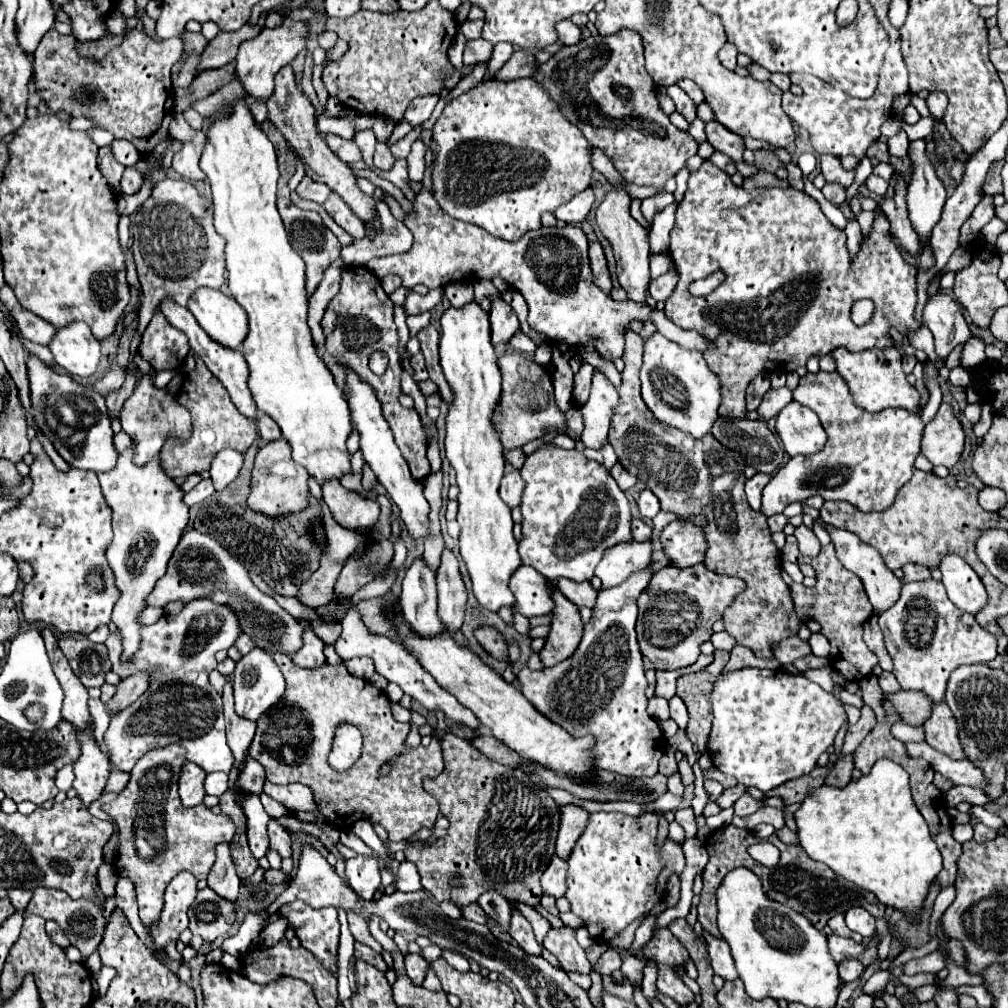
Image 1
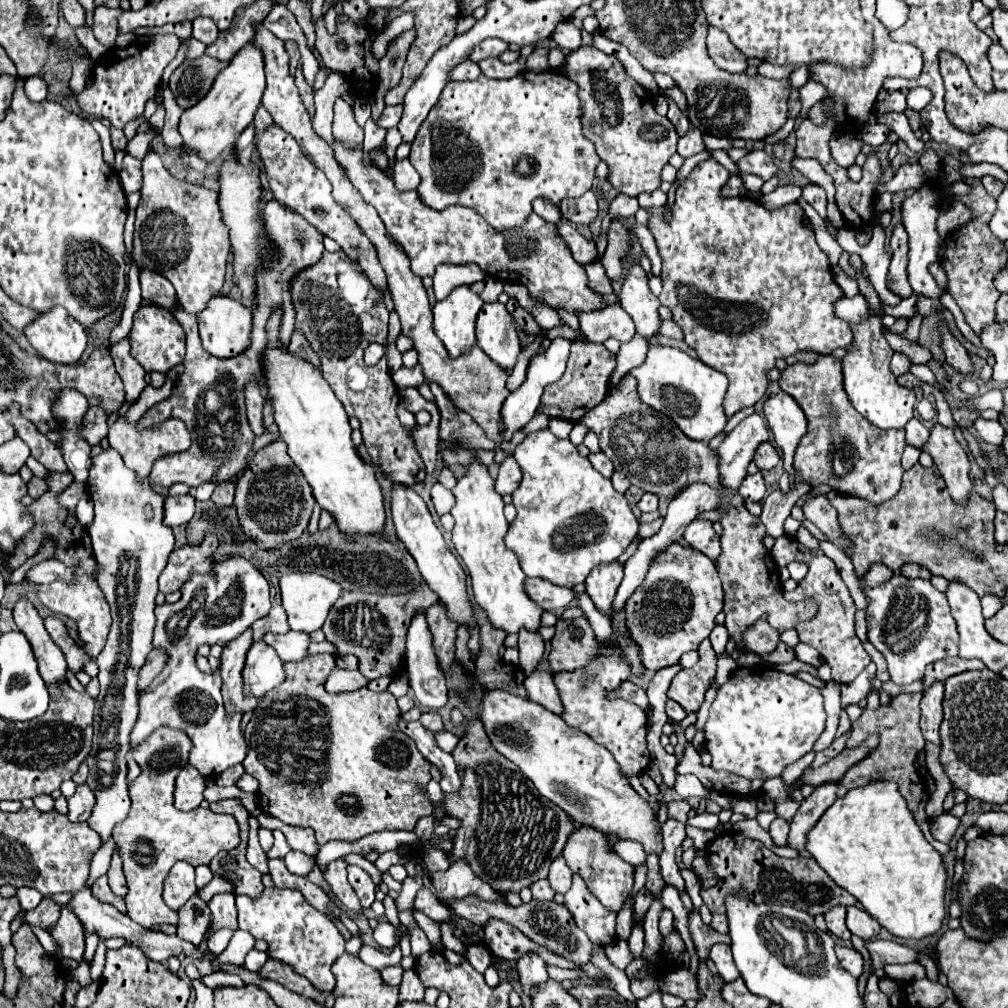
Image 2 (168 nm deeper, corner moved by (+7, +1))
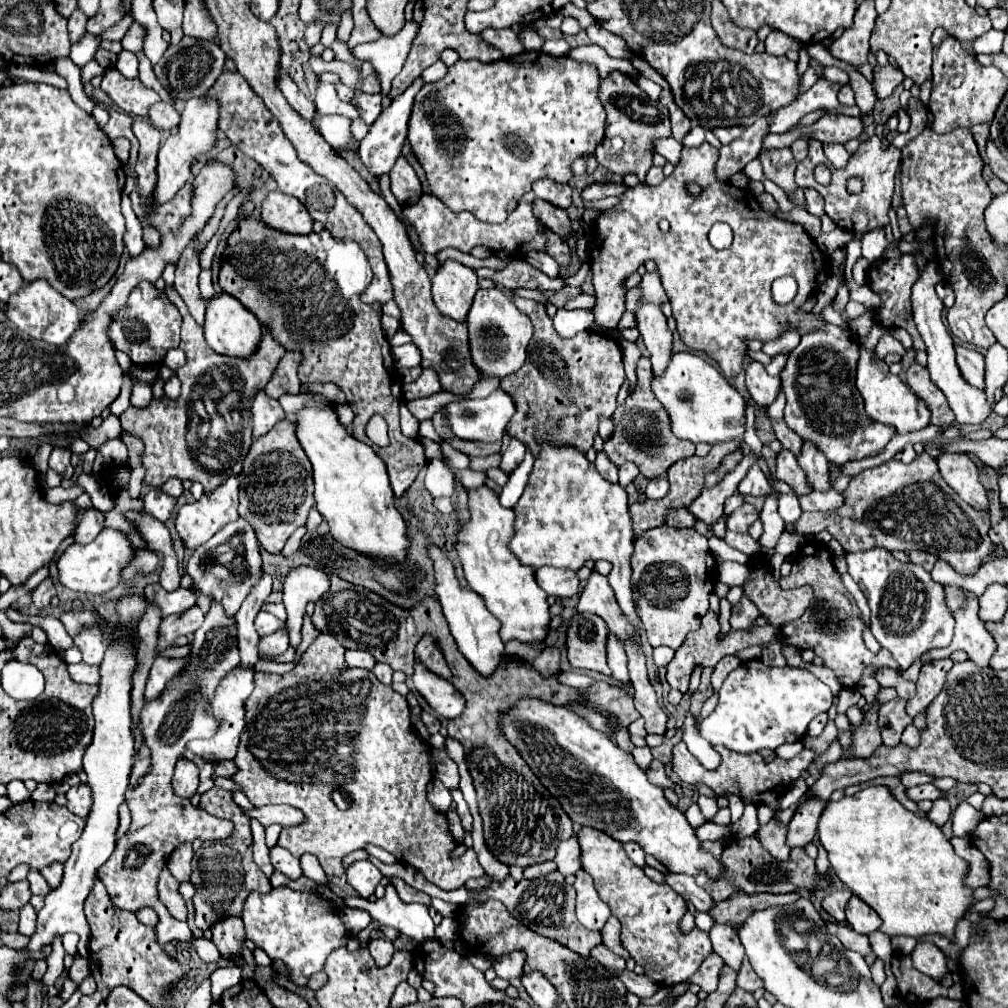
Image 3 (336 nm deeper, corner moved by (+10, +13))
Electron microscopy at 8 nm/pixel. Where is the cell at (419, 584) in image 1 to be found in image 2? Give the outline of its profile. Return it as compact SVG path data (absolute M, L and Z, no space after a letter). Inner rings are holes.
M425 612L413 616L407 632L407 674L409 686L419 704L431 710L439 710L447 704L449 690L431 646Z

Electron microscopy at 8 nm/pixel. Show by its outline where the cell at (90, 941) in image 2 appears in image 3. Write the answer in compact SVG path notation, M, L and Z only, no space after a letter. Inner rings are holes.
M76 955L70 968L70 972L68 973L68 977L70 977L70 979L79 986L83 979L90 973L89 961L79 955Z

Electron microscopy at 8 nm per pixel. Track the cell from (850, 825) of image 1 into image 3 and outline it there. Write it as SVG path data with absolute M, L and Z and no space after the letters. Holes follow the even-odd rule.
M868 786L854 796L844 796L838 802L830 800L818 822L818 838L828 852L828 860L836 876L882 918L882 926L878 928L880 932L888 936L906 934L916 938L936 932L946 938L954 936L956 922L972 902L972 890L962 886L968 866L960 856L956 856L952 844L944 838L940 828L906 810L890 794L890 788Z

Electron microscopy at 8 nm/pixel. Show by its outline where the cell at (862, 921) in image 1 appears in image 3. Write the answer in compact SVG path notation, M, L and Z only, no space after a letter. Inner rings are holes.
M852 896L848 902L846 920L856 932L862 932L862 934L872 934L880 926L880 916L858 896Z

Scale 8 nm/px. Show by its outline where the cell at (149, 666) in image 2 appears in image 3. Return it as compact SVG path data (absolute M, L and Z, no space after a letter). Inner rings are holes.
M194 606L194 610L184 612L182 616L164 618L158 628L158 652L172 648L176 638L180 636L192 636L202 626L202 622L204 622L204 614L198 606Z

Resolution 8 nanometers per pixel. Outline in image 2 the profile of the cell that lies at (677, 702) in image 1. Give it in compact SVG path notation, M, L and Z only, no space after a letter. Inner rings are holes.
M667 700L667 716L669 716L673 722L681 722L681 720L687 716L687 712L685 712L677 702Z

